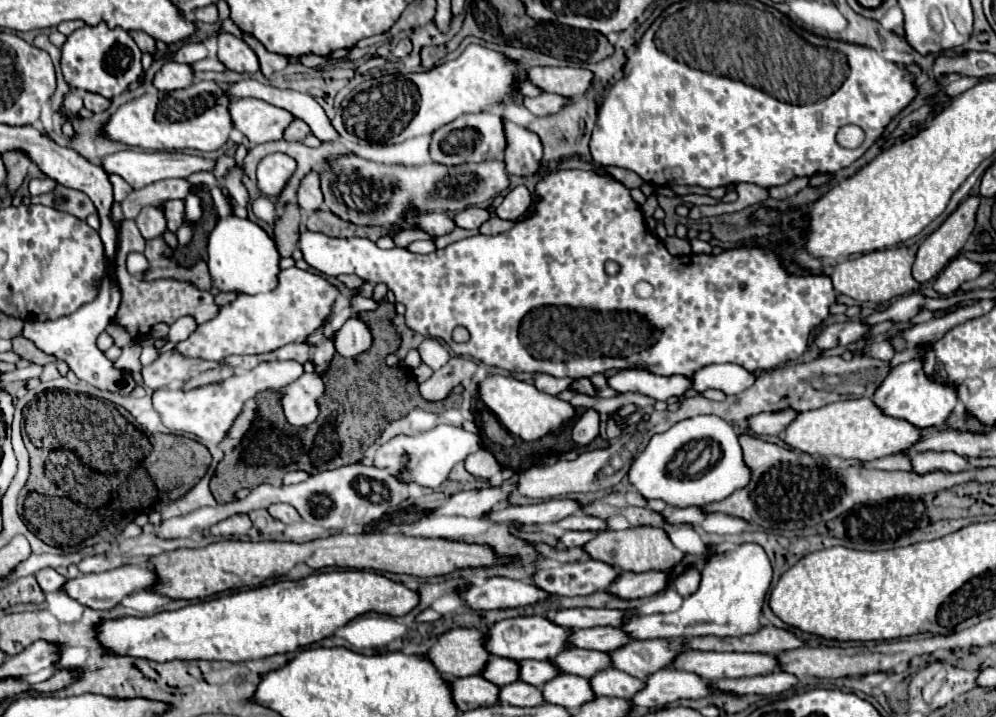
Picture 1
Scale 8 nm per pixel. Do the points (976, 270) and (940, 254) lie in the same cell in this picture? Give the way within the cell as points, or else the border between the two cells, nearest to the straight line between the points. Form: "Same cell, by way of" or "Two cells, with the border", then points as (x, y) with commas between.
Two cells, with the border (930, 283), (934, 279), (936, 279), (936, 277), (938, 277), (938, 275), (950, 264), (950, 261), (953, 261), (957, 256), (962, 254)

